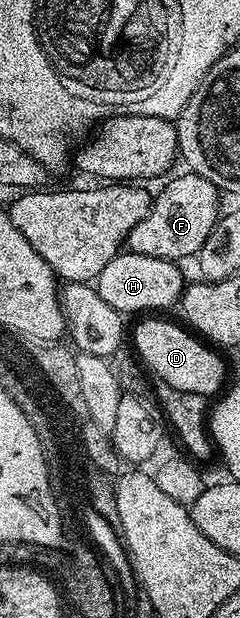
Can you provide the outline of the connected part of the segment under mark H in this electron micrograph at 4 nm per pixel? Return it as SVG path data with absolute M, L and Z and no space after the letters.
M121 251L119 256L115 256L110 262L106 262L106 270L98 274L94 281L96 292L102 296L107 305L112 306L114 310L121 314L128 312L144 312L140 314L152 314L155 308L168 308L177 303L180 297L184 295L186 279L180 273L181 265L174 260L163 260L162 258L150 258L141 252Z

